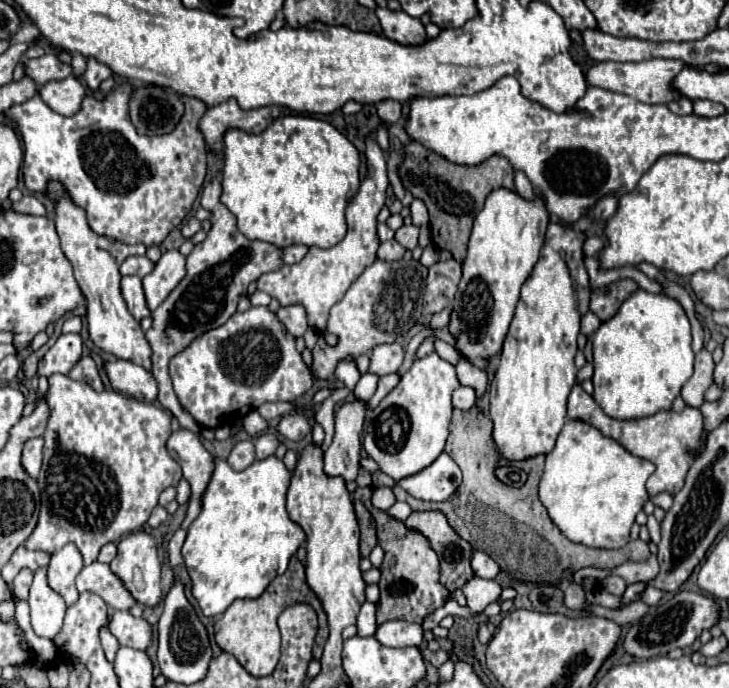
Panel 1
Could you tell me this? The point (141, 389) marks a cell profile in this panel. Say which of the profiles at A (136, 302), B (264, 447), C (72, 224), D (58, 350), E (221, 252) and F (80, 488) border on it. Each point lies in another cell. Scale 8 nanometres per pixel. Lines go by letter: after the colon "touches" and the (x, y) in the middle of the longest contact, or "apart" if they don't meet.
A: apart
B: apart
C: touches (132, 361)
D: apart
E: touches (157, 384)
F: touches (133, 397)

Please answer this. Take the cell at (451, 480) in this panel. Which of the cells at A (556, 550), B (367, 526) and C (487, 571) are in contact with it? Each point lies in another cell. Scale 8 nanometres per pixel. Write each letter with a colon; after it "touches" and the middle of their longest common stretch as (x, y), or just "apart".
A: touches (449, 495)
B: apart
C: apart

